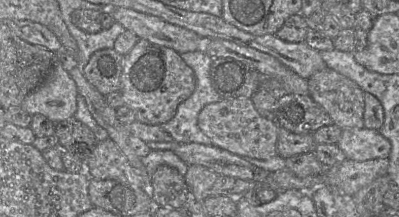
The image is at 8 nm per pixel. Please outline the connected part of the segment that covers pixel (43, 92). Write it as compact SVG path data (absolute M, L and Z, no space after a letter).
M56 61L45 82L28 94L20 106L32 116L40 114L58 123L75 115L78 95L75 81Z

